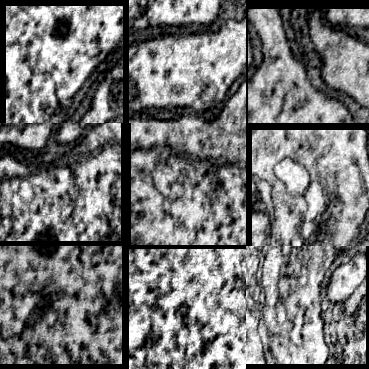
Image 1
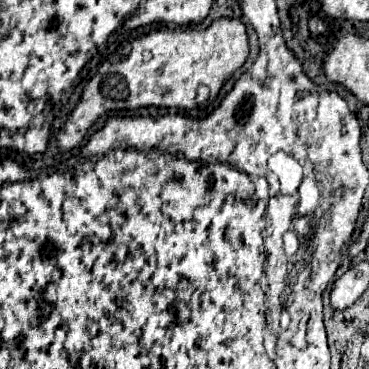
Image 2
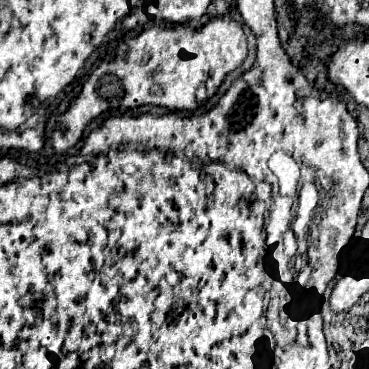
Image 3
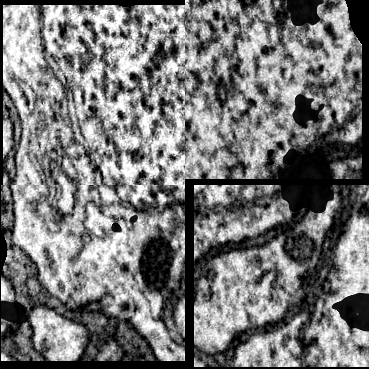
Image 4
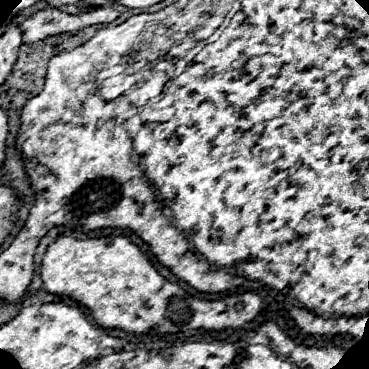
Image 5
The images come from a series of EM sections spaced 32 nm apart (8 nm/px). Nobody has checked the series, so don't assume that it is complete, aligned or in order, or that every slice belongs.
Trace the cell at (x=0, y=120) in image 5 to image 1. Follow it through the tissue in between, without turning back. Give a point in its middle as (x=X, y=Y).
(x=351, y=67)

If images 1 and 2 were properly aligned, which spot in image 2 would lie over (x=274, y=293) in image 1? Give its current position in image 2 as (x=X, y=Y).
(x=278, y=299)

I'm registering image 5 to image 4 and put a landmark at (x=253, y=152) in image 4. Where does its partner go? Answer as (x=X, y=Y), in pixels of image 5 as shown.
(x=242, y=240)

